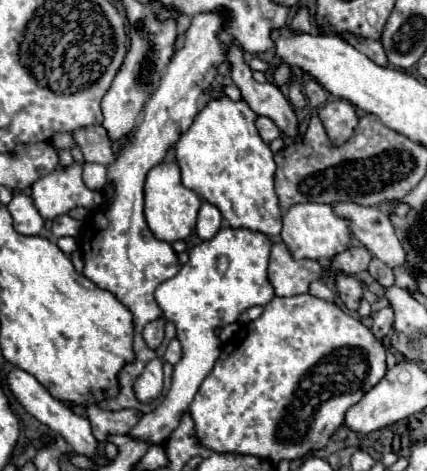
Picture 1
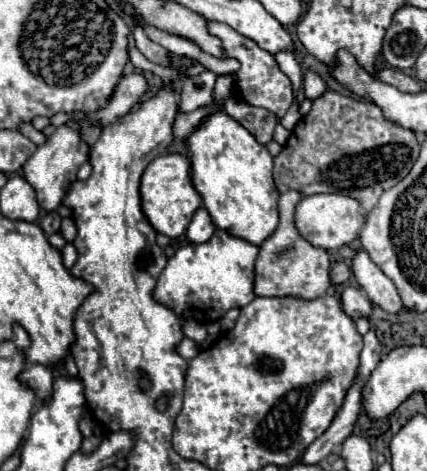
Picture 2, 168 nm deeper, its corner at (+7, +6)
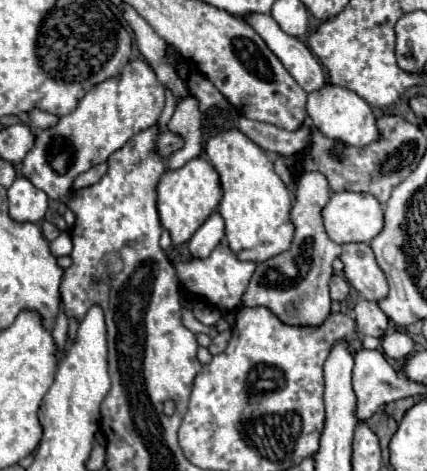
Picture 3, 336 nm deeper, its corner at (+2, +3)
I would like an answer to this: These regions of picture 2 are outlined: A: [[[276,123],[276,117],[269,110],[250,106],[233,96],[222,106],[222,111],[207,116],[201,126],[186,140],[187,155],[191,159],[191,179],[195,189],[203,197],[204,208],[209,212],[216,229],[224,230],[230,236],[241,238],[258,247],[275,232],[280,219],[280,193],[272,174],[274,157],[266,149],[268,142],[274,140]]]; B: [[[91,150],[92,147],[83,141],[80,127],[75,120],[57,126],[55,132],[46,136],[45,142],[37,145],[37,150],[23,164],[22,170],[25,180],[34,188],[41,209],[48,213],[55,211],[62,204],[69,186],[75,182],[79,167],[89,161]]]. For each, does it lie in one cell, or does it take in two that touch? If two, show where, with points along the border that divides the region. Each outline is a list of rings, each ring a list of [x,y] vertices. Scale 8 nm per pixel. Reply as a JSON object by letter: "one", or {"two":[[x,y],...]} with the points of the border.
{"A":{"two":[[222,111],[225,111],[238,121],[260,143],[265,145]]},"B":"one"}

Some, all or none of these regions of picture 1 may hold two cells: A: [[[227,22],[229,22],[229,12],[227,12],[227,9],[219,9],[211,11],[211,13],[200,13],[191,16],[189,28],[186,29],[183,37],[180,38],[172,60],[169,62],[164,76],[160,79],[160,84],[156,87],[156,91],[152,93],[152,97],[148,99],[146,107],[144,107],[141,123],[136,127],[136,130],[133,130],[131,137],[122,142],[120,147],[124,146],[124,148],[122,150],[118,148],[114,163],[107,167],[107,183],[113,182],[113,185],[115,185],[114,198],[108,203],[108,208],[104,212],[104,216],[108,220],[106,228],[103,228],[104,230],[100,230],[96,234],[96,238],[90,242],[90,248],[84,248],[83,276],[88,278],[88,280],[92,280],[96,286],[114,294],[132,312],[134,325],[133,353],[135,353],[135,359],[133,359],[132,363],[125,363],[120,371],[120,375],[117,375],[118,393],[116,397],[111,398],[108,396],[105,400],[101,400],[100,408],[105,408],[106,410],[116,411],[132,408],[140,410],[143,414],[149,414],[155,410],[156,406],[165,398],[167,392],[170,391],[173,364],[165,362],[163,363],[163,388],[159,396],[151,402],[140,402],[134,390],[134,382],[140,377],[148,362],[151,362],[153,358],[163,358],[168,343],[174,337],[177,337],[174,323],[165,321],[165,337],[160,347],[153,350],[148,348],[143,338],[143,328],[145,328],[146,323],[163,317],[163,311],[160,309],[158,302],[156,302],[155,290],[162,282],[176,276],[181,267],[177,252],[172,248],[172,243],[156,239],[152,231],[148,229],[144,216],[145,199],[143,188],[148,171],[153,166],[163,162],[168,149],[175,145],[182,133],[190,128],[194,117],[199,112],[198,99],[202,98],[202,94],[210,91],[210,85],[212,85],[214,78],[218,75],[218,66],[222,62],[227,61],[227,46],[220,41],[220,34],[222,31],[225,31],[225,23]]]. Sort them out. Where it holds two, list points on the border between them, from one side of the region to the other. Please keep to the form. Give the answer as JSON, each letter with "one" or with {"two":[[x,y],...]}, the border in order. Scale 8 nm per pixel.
{"A":"one"}

